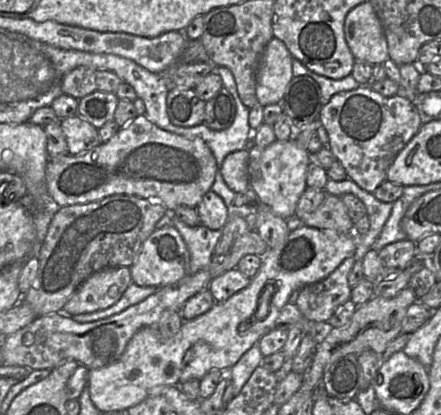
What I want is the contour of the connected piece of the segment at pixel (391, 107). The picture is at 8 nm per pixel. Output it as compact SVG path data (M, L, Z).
M360 85L357 89L333 95L322 107L320 121L327 131L330 150L346 170L348 178L369 193L373 193L387 180L388 169L395 157L422 126L416 106L401 92L401 87L399 94L385 97L374 91L370 85Z

